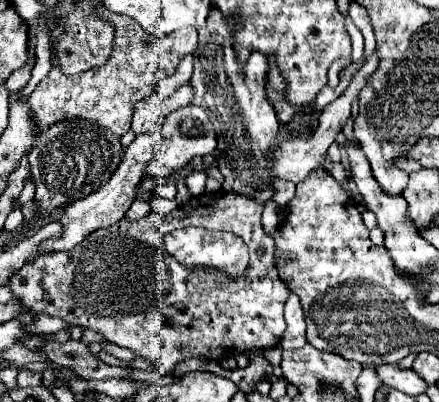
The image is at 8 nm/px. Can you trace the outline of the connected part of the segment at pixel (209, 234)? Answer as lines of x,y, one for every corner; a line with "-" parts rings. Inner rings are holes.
184,227
184,229
176,229
172,233
166,233
166,249
168,253
186,263
188,267
194,267
196,263
224,271
226,275
242,275
248,267
248,247
246,243
232,235
232,233
224,233
224,231
210,231
210,229
196,229
196,227

